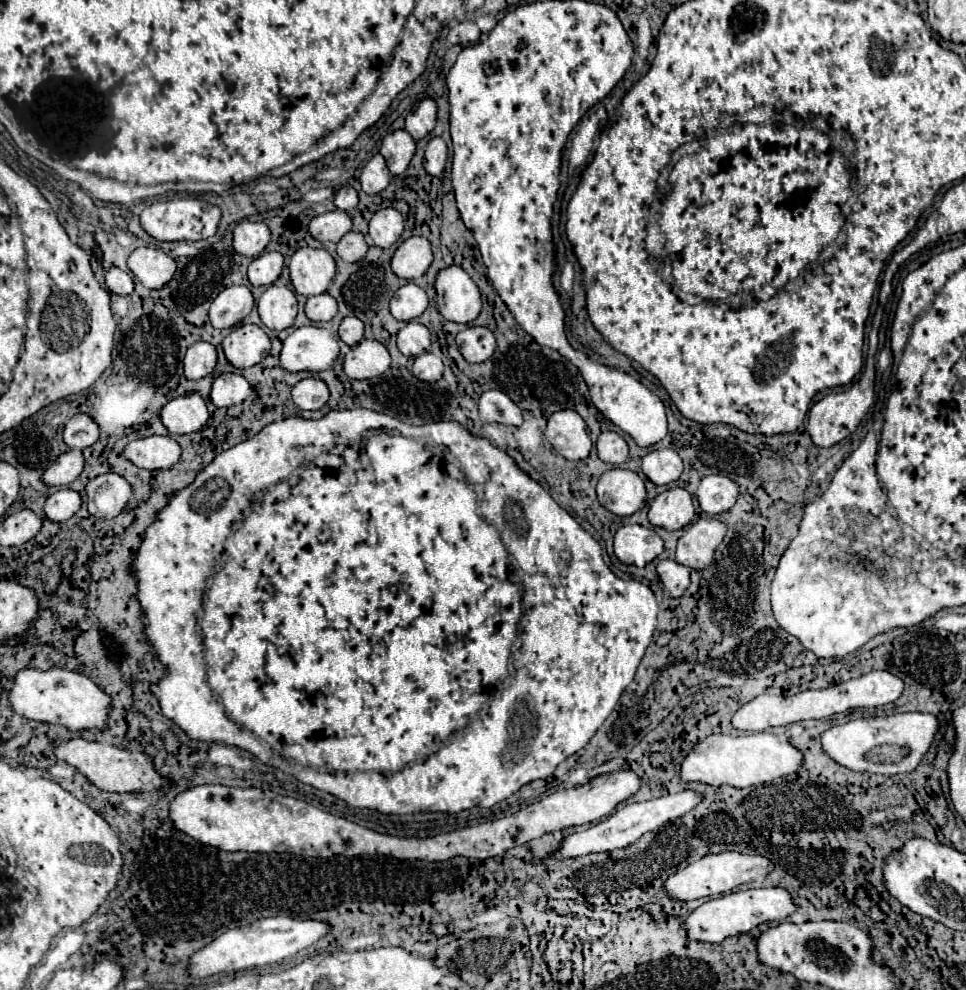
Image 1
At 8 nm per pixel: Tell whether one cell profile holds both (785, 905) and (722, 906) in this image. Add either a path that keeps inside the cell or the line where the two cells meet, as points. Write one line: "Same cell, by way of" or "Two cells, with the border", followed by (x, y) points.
Same cell, by way of (754, 908)

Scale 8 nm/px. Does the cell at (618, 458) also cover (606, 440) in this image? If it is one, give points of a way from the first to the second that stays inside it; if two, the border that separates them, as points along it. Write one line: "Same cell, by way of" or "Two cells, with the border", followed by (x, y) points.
Same cell, by way of (616, 457)

